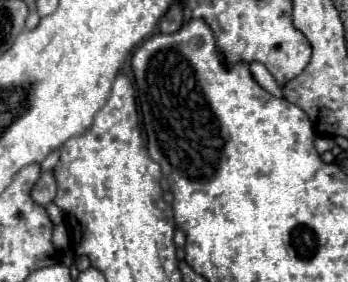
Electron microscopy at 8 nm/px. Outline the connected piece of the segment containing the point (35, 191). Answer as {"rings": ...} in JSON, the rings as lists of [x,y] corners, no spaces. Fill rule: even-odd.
{"rings":[[[52,171],[42,173],[40,179],[36,181],[36,185],[30,191],[30,197],[34,199],[34,203],[38,205],[48,205],[56,195],[56,179],[52,179]]]}

